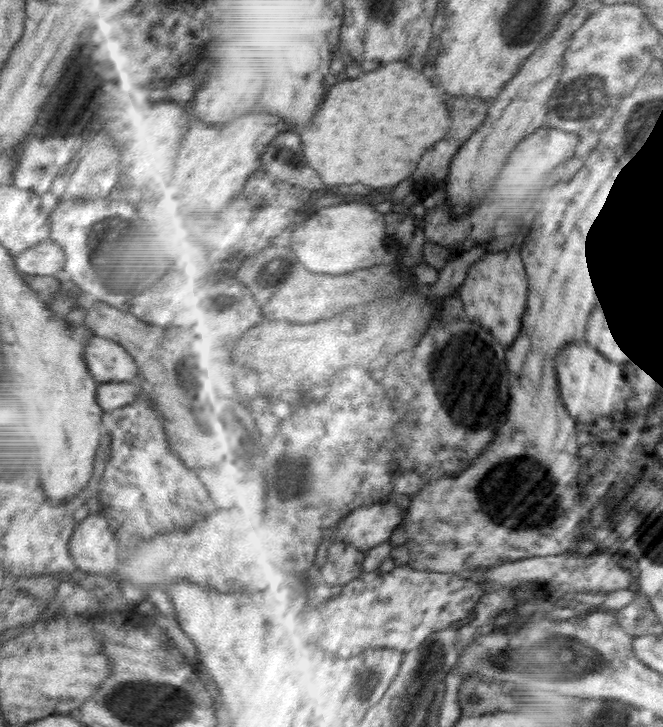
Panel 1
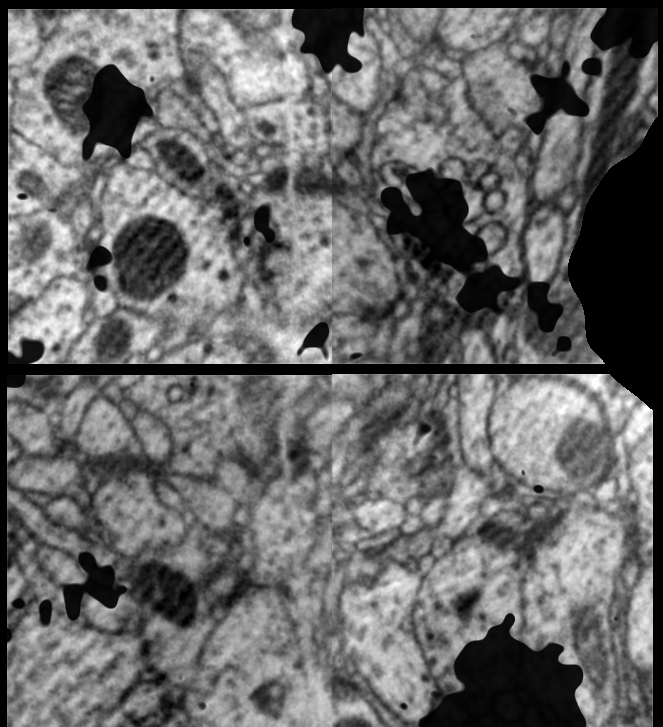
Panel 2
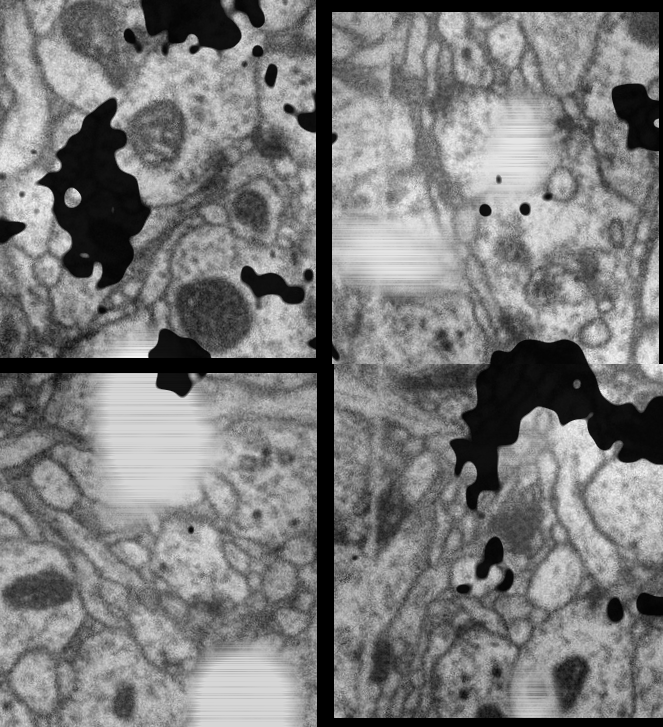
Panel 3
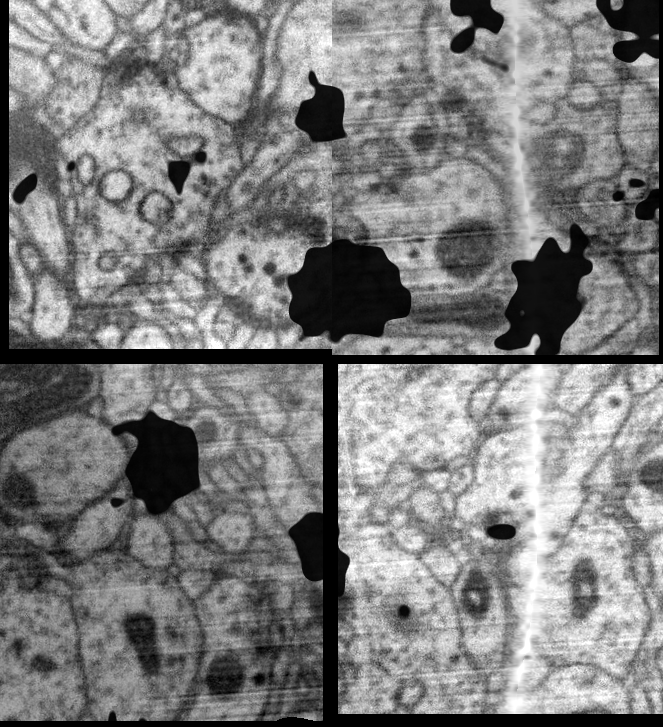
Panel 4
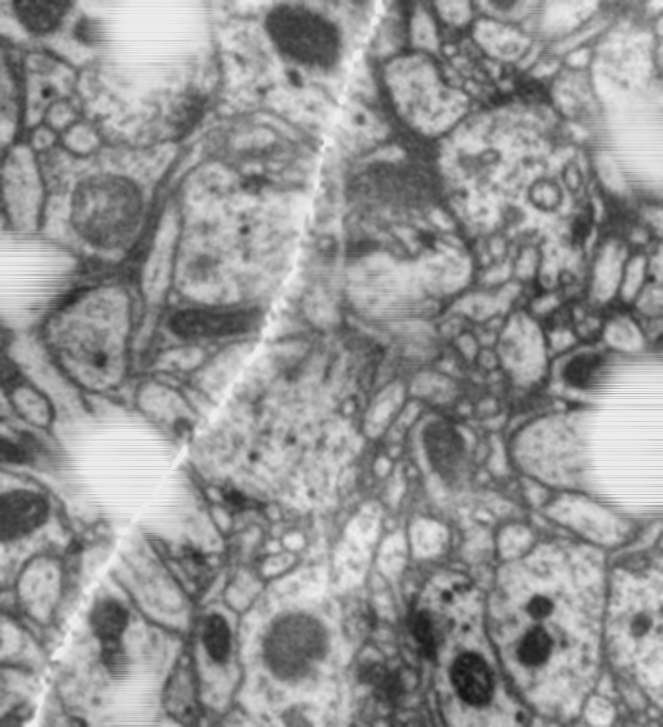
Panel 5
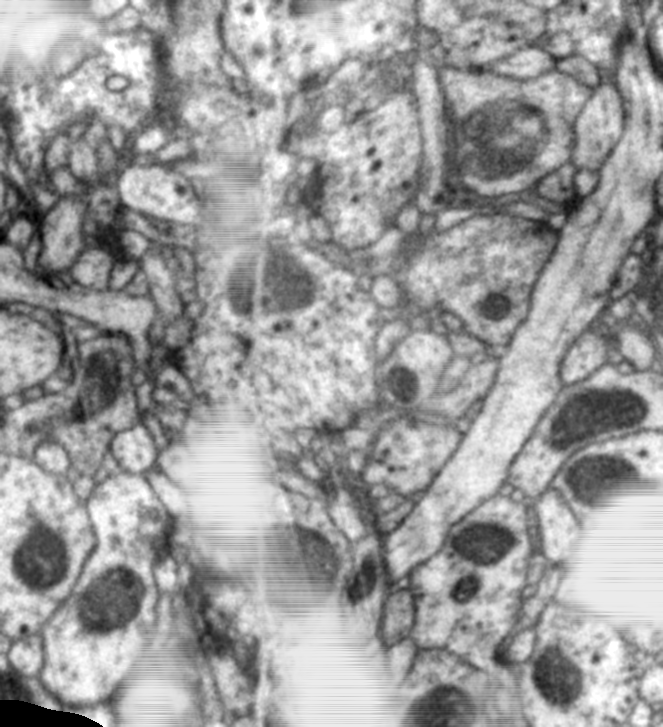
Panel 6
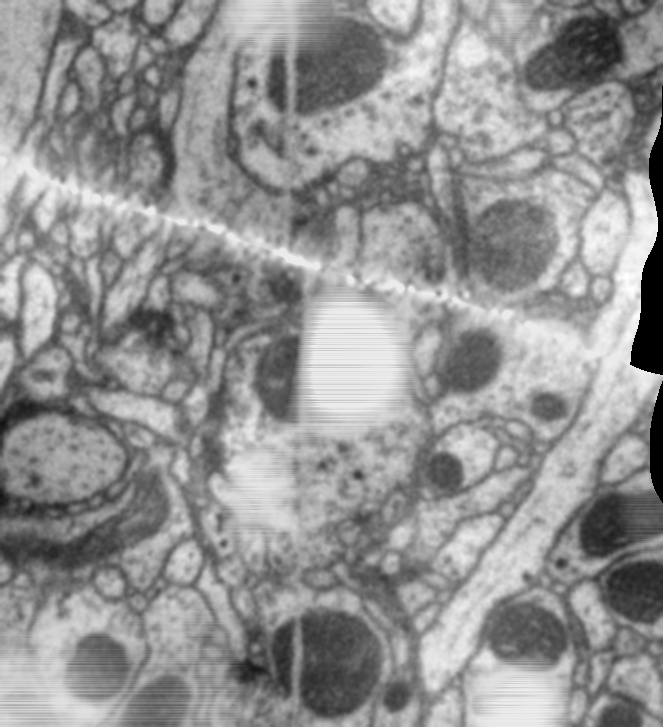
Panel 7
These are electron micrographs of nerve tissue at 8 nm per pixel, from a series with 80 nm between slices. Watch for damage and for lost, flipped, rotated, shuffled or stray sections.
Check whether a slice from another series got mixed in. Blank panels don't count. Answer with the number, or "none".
1

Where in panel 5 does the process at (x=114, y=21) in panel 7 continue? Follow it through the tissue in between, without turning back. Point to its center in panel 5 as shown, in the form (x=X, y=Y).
(x=502, y=41)

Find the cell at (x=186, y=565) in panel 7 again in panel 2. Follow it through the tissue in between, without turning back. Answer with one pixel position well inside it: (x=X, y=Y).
(x=381, y=515)

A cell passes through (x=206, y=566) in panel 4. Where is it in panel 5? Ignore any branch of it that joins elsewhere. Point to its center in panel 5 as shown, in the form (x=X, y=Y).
(x=442, y=449)

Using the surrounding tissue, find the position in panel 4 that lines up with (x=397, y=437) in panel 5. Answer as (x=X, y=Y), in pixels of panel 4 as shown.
(x=239, y=437)

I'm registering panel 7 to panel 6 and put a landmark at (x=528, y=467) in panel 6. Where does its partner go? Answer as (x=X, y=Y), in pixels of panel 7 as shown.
(x=563, y=564)

